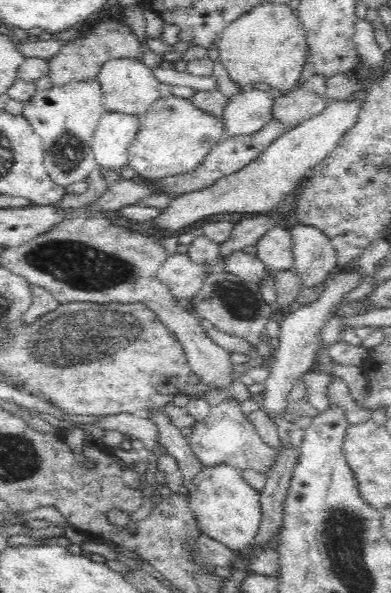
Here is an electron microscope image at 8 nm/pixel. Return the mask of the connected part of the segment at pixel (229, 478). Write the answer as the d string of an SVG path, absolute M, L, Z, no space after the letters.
M220 463L203 468L188 485L187 503L201 533L240 553L253 543L262 521L260 494L242 477L243 470Z

